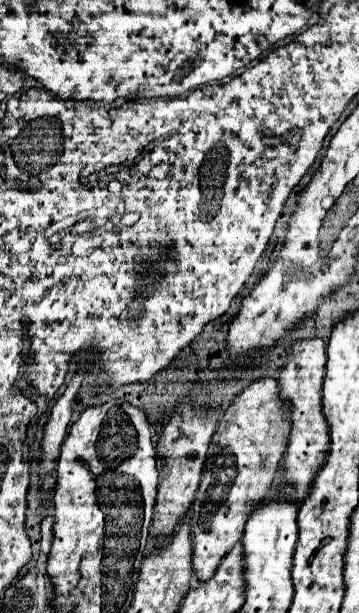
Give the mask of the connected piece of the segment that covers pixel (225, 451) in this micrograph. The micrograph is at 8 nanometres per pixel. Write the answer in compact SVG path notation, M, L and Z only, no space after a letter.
M260 379L246 387L226 409L208 449L206 467L192 503L192 563L198 581L216 573L222 557L240 541L248 509L268 497L286 451L290 409L278 397L278 381Z

